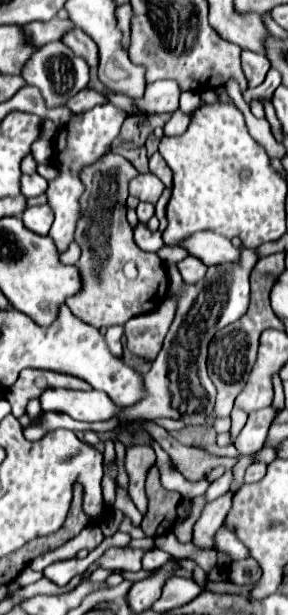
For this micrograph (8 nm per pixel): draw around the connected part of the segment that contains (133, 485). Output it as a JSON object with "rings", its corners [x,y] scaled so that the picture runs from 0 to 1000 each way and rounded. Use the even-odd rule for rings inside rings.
{"rings":[[[465,725],[438,732],[431,758],[444,771],[444,803],[472,826],[500,836],[507,829],[507,803],[500,803],[500,780],[514,761],[542,751],[542,738],[521,725]]]}

